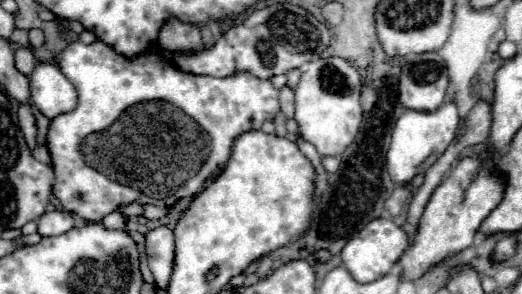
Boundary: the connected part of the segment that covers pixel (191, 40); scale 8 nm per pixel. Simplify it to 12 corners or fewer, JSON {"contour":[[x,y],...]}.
{"contour":[[168,20],[160,46],[170,52],[200,52],[200,30]]}

